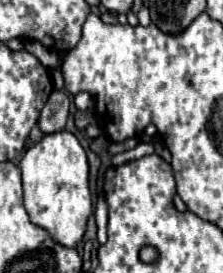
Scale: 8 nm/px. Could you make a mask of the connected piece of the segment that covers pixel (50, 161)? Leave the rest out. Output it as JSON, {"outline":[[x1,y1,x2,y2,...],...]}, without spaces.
{"outline":[[69,131,43,135,39,143,23,153,19,169,23,173,25,209,31,223,47,229,57,243,65,247,75,247,83,239,87,217,93,213,92,197,87,183,89,163,79,139]]}

